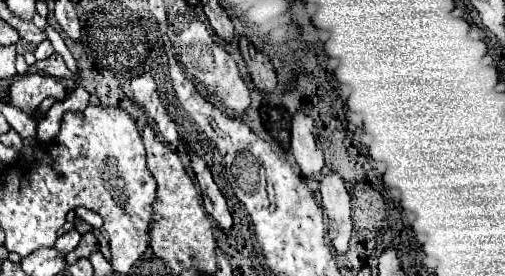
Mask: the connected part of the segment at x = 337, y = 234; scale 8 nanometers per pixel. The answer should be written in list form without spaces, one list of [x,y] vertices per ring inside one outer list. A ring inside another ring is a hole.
[[[328,172],[320,180],[322,208],[328,216],[328,236],[338,254],[348,250],[352,236],[352,218],[350,218],[350,192],[344,186],[344,180],[336,172]]]

